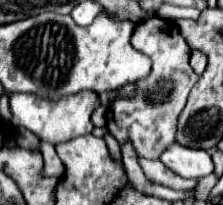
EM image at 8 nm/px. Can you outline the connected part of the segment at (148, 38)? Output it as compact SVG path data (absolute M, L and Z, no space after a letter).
M150 18L140 22L132 34L132 46L152 58L152 72L146 80L138 80L138 94L132 100L116 100L108 108L108 130L118 140L118 144L130 142L138 156L158 160L170 144L174 144L176 120L192 86L198 82L198 76L188 64L190 48L182 38L178 26L164 18Z

